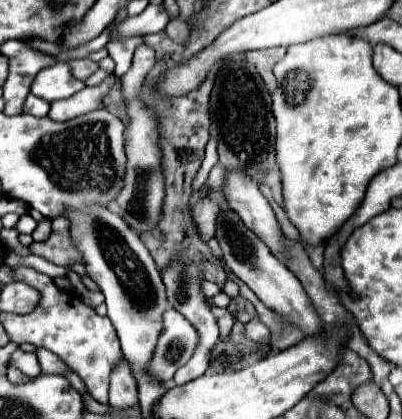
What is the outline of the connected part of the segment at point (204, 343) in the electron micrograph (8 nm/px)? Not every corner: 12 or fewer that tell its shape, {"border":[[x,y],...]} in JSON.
{"border":[[165,268],[169,304],[197,330],[193,358],[175,384],[203,376],[219,326],[199,288],[197,268]]}

